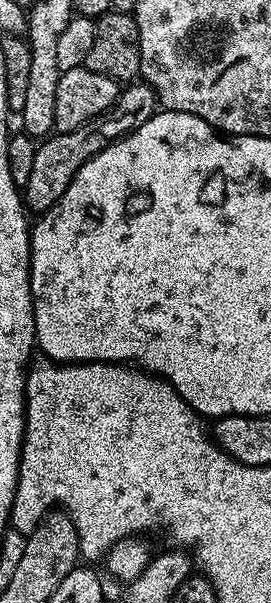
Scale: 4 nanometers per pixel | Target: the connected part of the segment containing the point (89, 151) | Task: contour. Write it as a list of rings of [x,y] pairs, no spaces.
[[[129,83],[120,90],[117,102],[105,113],[91,119],[83,127],[66,133],[54,132],[44,138],[41,145],[33,153],[33,162],[29,165],[29,174],[23,181],[23,204],[30,214],[40,215],[47,212],[59,199],[63,199],[63,191],[71,187],[71,179],[96,153],[120,141],[126,133],[132,133],[153,114],[158,112],[159,102],[155,91],[144,83]]]

